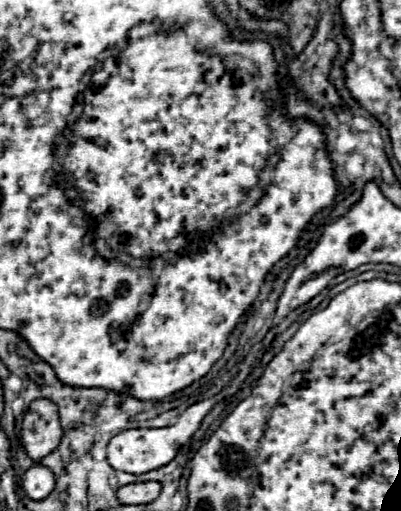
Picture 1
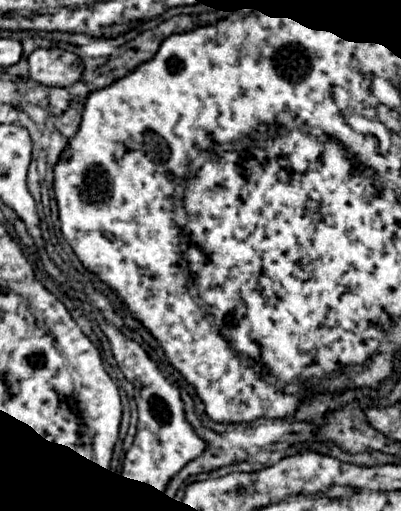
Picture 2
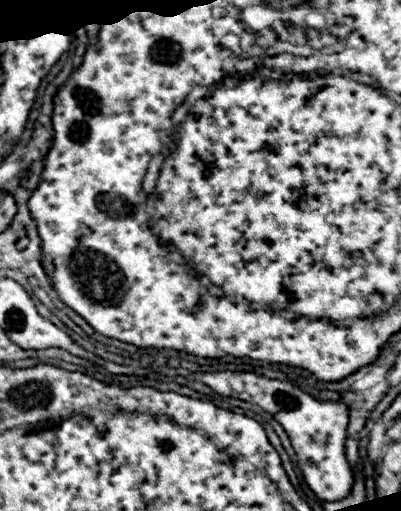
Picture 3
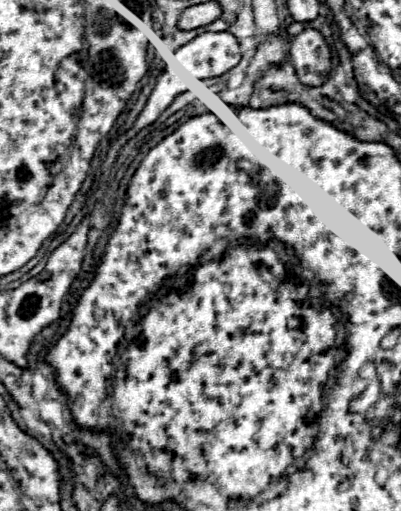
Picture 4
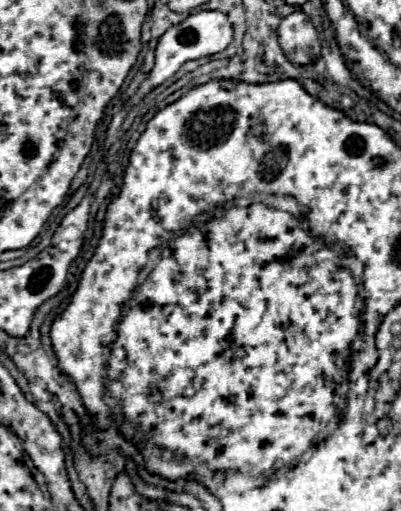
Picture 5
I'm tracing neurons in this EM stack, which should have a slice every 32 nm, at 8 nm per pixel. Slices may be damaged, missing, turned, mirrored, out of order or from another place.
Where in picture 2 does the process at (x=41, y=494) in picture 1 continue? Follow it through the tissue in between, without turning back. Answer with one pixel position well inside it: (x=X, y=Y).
(x=6, y=52)

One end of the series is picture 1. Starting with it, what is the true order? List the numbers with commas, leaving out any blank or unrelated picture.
1, 4, 2, 5, 3

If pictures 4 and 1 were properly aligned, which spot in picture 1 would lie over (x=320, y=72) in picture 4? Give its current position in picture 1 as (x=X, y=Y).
(x=35, y=411)

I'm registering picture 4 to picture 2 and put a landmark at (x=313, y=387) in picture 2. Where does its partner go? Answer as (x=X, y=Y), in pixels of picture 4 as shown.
(x=109, y=442)

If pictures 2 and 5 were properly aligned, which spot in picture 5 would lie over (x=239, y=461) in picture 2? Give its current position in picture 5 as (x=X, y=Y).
(x=26, y=375)

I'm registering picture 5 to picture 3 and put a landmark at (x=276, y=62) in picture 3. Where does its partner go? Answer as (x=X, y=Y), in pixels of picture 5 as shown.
(x=371, y=354)

